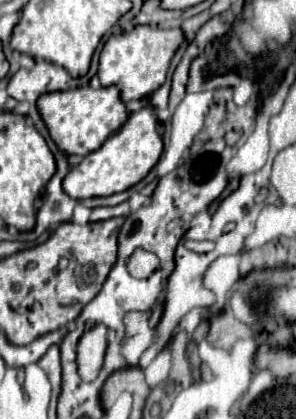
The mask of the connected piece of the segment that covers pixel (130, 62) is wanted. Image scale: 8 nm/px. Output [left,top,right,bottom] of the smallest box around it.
[96,25,184,101]

